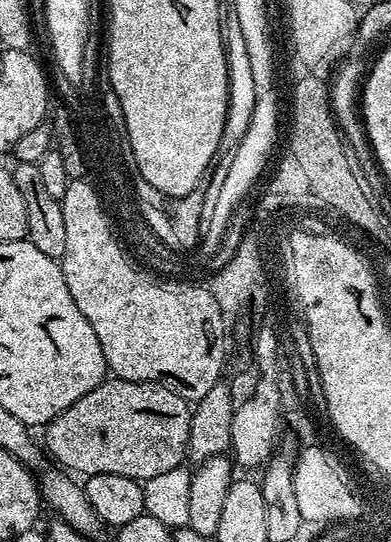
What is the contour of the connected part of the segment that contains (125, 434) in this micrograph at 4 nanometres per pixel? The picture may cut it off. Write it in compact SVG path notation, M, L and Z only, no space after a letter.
M108 377L103 383L90 389L90 393L86 393L86 397L74 401L74 405L70 405L70 409L66 409L58 418L47 424L48 436L42 439L42 443L47 454L51 458L53 455L57 459L53 460L61 468L67 469L77 476L87 477L98 473L114 473L118 477L145 481L160 473L167 473L185 462L188 454L191 420L192 407L189 400L183 399L166 385Z

